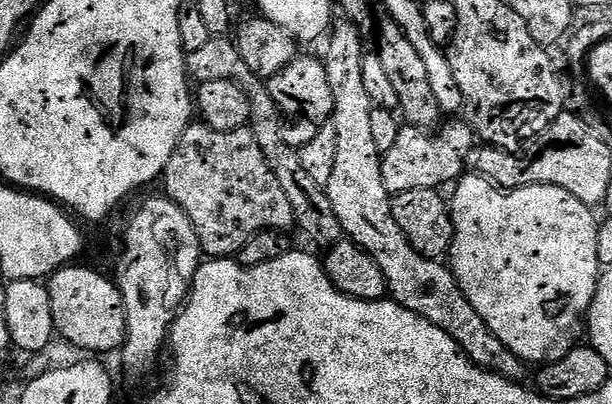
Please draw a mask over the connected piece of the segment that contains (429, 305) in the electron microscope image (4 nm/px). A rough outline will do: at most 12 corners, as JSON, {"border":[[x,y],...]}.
{"border":[[338,18],[323,54],[337,134],[324,187],[394,303],[475,365],[524,380],[452,270],[395,221],[363,85],[367,48]]}

